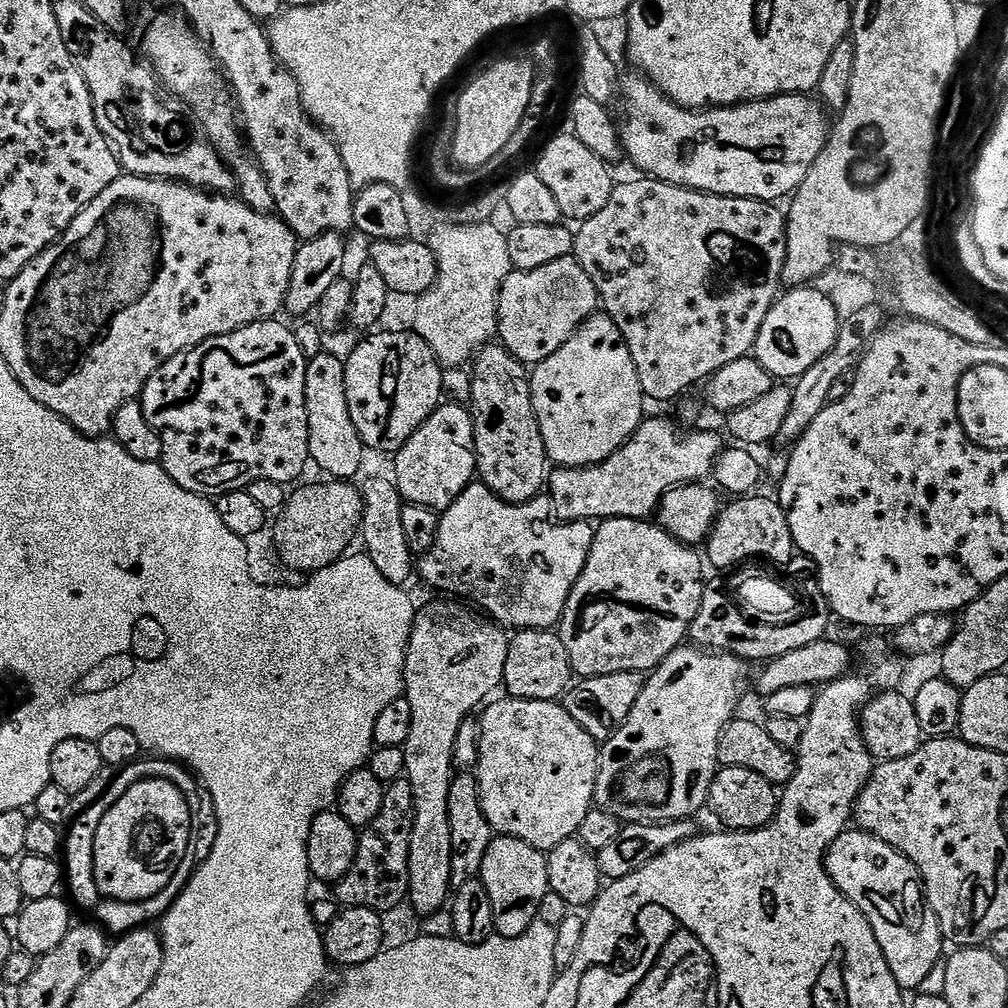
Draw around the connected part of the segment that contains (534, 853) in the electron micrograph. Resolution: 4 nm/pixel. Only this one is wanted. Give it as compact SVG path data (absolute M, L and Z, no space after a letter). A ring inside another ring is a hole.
M497 835L482 858L479 880L490 894L490 906L494 906L495 935L509 940L526 934L526 930L538 918L538 905L550 891L548 886L548 857L534 846L513 836Z

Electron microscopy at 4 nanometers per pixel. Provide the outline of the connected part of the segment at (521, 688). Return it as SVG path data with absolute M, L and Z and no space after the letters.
M525 628L517 631L509 639L506 654L506 670L503 687L508 688L507 695L518 700L554 700L559 701L573 683L572 663L566 654L566 646L562 646L562 638L555 631L543 628Z

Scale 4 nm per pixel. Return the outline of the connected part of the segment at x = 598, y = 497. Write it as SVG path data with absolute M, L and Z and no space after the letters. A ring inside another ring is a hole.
M656 416L646 418L638 430L606 462L589 468L557 467L546 481L547 495L552 495L552 504L561 521L564 522L603 522L616 516L625 516L631 520L648 520L659 509L660 500L671 488L683 484L704 482L712 475L712 467L722 451L722 443L712 432L683 432L675 419L663 420Z

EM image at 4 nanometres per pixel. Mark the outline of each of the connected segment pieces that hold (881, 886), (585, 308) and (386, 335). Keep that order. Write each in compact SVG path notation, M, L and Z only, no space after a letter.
M849 830L842 833L828 847L828 852L824 855L824 868L830 874L833 882L838 886L838 890L842 890L844 897L850 902L854 902L854 906L858 906L858 910L862 910L862 914L870 922L870 926L874 930L874 938L878 938L878 946L882 946L882 954L886 954L886 966L890 966L890 974L894 974L894 982L898 982L898 986L905 990L911 990L911 988L912 990L919 990L923 980L930 974L930 970L934 970L934 966L941 963L942 956L940 956L940 951L946 948L946 941L940 932L938 918L932 913L932 909L929 908L928 902L924 898L924 885L920 879L920 871L914 866L914 862L910 862L910 858L906 858L898 850L894 850L894 846L882 842L877 836L870 835L869 832Z
M572 256L558 258L558 262L550 262L550 266L538 266L538 270L518 272L513 270L500 288L500 300L497 302L497 326L499 343L505 350L516 357L525 366L535 366L554 350L558 350L582 326L587 316L597 311L598 297L594 282L590 282L590 274L582 270L582 266Z
M407 330L407 332L379 332L380 331L377 331L375 334L372 334L377 334L377 336L372 336L369 340L362 341L361 344L358 345L349 356L346 356L346 359L344 360L344 369L346 370L346 402L350 402L350 418L354 418L354 426L362 438L364 447L395 454L399 452L401 446L423 426L428 415L434 411L434 409L440 407L442 403L442 393L444 391L442 384L443 371L430 346L428 346L426 342L412 330Z

